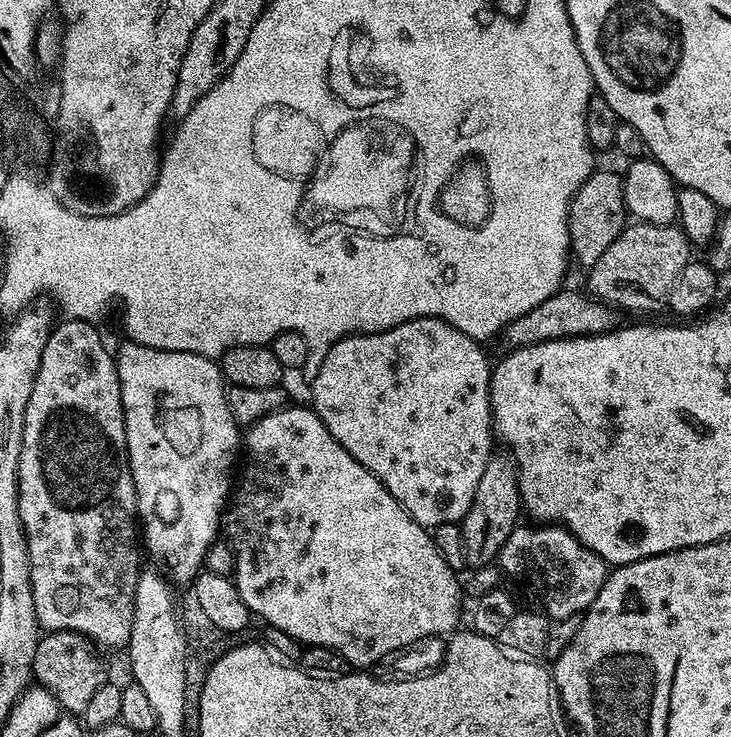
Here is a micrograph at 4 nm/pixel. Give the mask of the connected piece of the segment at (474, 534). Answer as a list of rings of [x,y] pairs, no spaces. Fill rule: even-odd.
[[[493,454],[488,457],[486,470],[482,470],[482,479],[478,481],[478,490],[474,490],[474,502],[470,502],[470,510],[466,510],[460,524],[469,569],[493,563],[499,557],[502,546],[506,546],[506,538],[510,538],[510,534],[522,520],[522,493],[516,473],[516,461],[511,455],[503,455]]]

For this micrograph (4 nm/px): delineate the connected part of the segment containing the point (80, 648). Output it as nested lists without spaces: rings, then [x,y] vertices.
[[[48,632],[41,635],[38,650],[34,654],[32,674],[35,683],[51,694],[64,707],[65,712],[83,717],[87,703],[94,690],[106,683],[104,664],[96,660],[97,649],[84,636],[77,632]]]

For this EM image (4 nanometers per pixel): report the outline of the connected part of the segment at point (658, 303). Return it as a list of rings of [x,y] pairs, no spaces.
[[[629,223],[618,238],[606,246],[606,254],[602,254],[602,258],[587,269],[587,291],[597,300],[625,313],[656,312],[667,305],[670,289],[678,279],[682,266],[686,266],[690,259],[688,251],[688,238],[678,226]]]

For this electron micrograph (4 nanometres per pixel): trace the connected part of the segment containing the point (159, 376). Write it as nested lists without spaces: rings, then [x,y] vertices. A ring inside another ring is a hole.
[[[124,342],[120,349],[115,349],[114,359],[116,362],[116,373],[120,379],[120,397],[124,407],[124,429],[126,430],[126,446],[128,447],[128,461],[136,487],[136,510],[139,523],[142,525],[142,544],[152,556],[160,559],[159,567],[166,573],[167,579],[173,585],[191,585],[196,577],[200,575],[204,567],[204,555],[206,550],[218,538],[222,528],[222,517],[226,511],[226,501],[234,488],[234,472],[232,467],[236,464],[236,451],[242,448],[242,428],[236,419],[230,414],[228,405],[228,393],[226,381],[221,373],[220,365],[215,359],[189,352],[171,352],[161,348],[147,348],[141,344]]]

